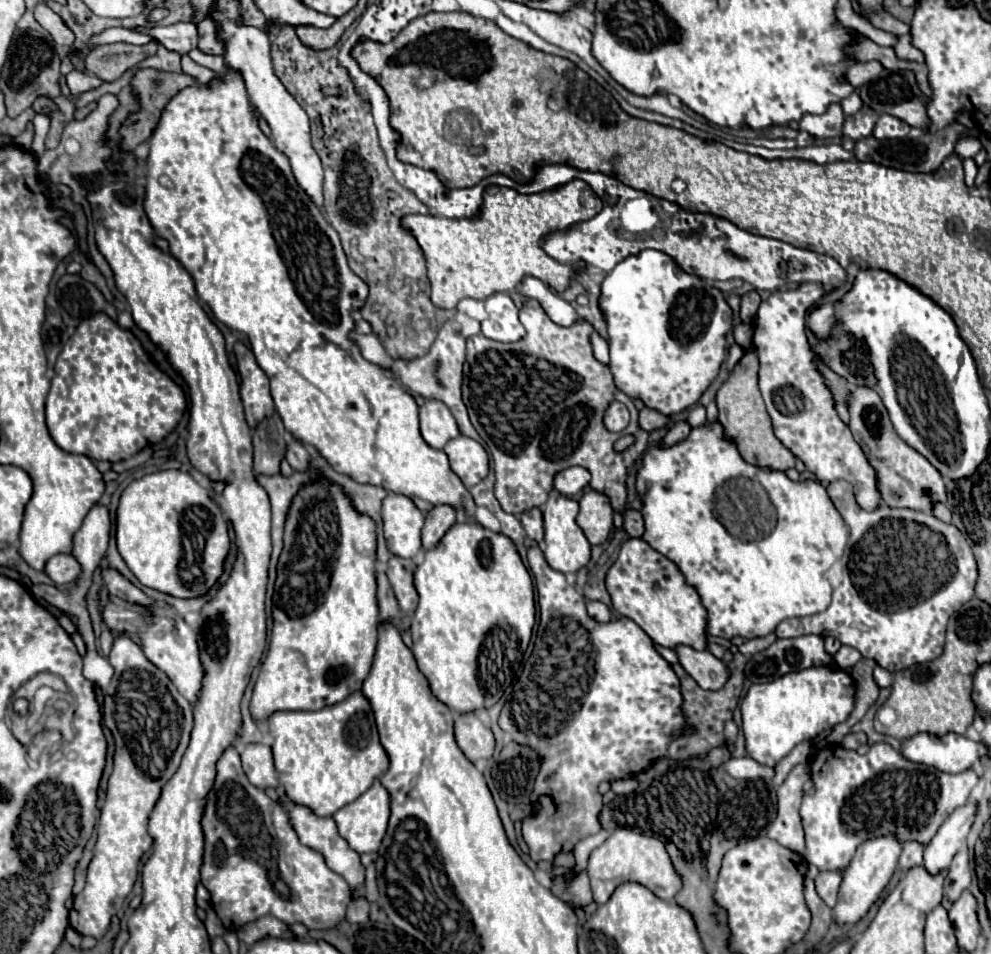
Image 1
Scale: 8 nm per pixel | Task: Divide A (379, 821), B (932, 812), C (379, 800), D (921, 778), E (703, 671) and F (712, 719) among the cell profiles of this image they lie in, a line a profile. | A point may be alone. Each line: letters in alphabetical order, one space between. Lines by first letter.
A C
B D
E
F

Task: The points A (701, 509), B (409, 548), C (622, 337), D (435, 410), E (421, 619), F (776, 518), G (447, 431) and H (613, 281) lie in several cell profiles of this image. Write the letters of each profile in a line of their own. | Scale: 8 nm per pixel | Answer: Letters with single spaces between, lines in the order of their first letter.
A F
B
C H
D G
E

